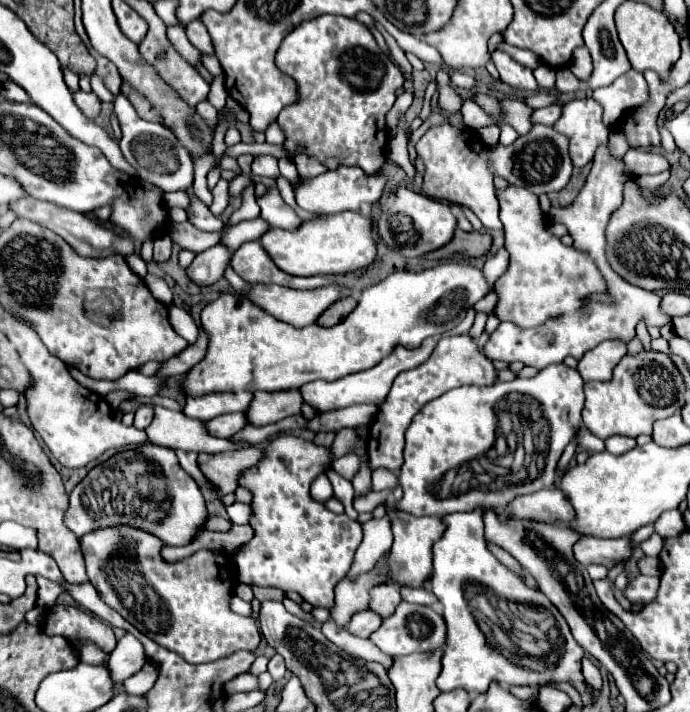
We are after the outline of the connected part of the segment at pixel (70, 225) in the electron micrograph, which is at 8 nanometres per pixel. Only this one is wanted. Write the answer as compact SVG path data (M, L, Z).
M25 195L23 199L17 199L15 203L9 203L9 209L19 217L19 219L31 219L35 223L39 223L41 227L49 227L51 231L55 231L59 237L63 237L79 255L83 257L105 257L111 253L121 253L121 255L131 255L135 251L135 245L129 237L121 237L111 229L105 229L103 225L95 223L93 219L89 219L83 213L77 211L69 211L65 207L47 203L47 201L39 201L35 197Z

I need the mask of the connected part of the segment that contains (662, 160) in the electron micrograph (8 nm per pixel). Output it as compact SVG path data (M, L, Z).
M629 149L627 155L623 157L623 163L625 163L625 167L627 167L633 175L661 173L661 171L669 169L667 157L663 157L663 155L659 155L659 153L637 151L637 149Z

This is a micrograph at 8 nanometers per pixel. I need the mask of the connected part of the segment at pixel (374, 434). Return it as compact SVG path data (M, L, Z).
M471 335L441 337L435 351L423 365L419 365L413 371L405 371L395 379L385 403L379 407L379 413L373 425L369 427L369 437L367 437L367 449L371 453L369 455L371 469L387 467L391 471L399 471L399 467L403 465L405 429L409 427L413 415L419 413L419 409L425 403L441 397L453 387L461 387L461 385L481 385L483 387L483 385L493 385L495 381L497 381L495 365L485 357L485 353L479 349L477 341Z

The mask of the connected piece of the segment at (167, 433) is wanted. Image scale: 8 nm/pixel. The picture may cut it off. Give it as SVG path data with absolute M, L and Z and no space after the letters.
M154 405L153 409L155 419L145 431L149 435L149 441L155 445L197 451L197 453L221 453L247 447L247 445L233 445L229 443L229 439L215 439L207 435L201 421L189 419L179 411L171 411L161 405Z

